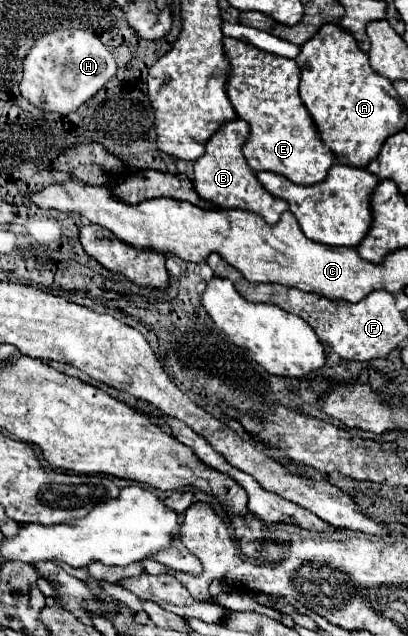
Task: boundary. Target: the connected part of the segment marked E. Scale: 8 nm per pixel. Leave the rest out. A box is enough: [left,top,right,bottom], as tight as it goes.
[223,37,335,185]

